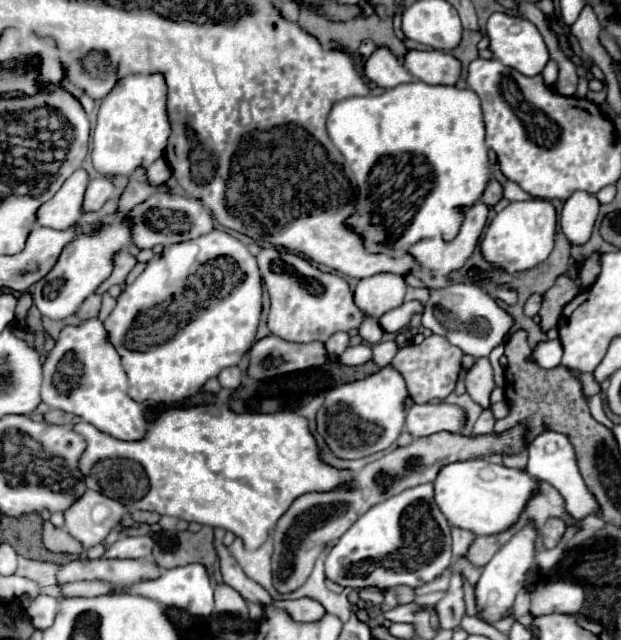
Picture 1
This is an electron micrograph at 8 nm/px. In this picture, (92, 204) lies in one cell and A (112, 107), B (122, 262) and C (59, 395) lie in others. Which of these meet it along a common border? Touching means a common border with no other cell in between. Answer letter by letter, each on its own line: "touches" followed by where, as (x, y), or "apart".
A: touches (106, 176)
B: apart
C: apart

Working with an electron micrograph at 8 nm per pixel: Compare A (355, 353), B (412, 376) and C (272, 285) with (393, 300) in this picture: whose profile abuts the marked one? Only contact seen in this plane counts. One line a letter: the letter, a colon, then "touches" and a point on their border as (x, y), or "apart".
A: apart
B: apart
C: touches (356, 304)

